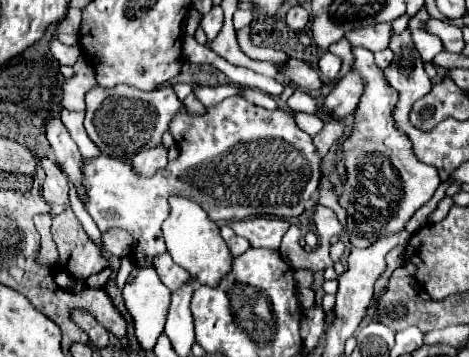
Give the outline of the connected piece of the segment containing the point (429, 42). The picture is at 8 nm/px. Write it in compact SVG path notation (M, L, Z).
M416 16L410 18L408 30L410 30L410 34L412 34L412 40L414 40L414 44L416 44L418 52L420 52L420 56L422 56L422 60L432 62L432 58L434 58L436 54L444 52L442 40L440 40L436 34L430 34L430 32L426 30L426 20L420 20L420 18L416 18Z

